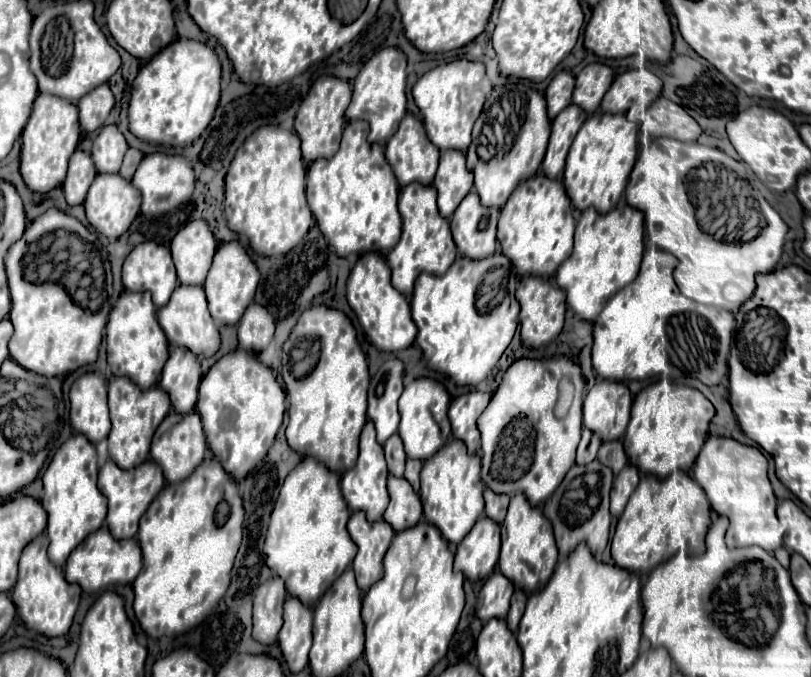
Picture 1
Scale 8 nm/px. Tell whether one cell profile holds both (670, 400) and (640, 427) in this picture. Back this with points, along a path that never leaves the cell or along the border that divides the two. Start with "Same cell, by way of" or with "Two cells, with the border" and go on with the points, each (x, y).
Same cell, by way of (654, 437)

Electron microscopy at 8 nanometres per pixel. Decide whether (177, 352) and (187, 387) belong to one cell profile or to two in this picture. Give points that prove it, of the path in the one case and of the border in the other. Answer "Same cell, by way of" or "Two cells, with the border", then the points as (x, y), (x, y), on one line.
Same cell, by way of (177, 369), (190, 378)

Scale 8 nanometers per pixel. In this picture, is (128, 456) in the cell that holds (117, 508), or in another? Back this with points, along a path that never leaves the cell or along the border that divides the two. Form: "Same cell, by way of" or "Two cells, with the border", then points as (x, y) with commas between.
Two cells, with the border (106, 459), (109, 459), (112, 463), (125, 470), (139, 467), (150, 459)

